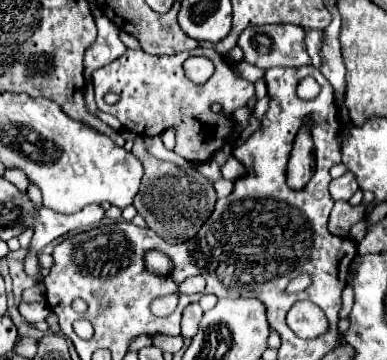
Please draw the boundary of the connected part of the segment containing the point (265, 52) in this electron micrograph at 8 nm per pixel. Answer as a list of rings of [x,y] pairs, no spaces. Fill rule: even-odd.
[[[262,25],[246,29],[238,45],[244,51],[244,61],[270,67],[304,67],[310,65],[308,51],[304,51],[306,31],[296,25]]]

